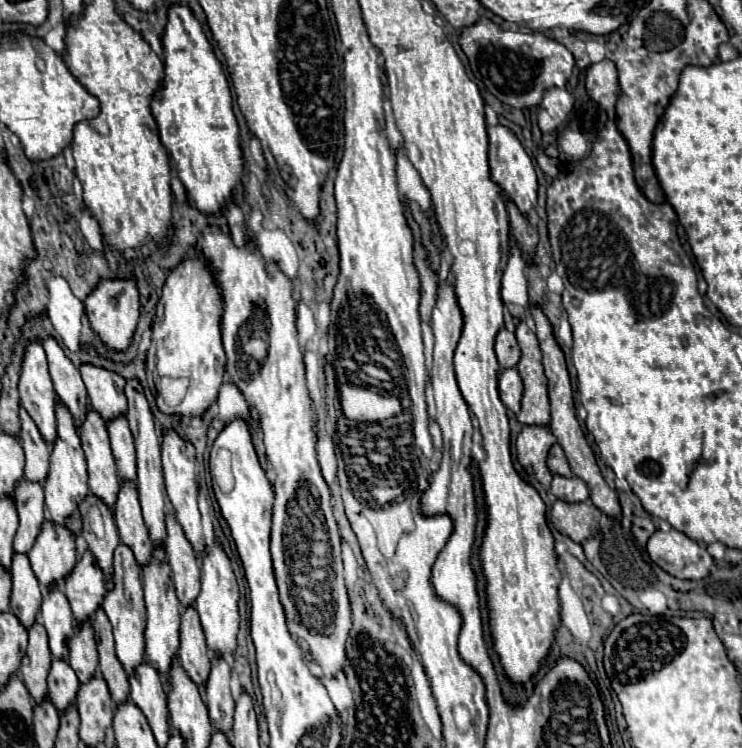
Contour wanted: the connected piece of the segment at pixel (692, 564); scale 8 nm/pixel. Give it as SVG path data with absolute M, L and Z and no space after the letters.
M670 529L668 533L656 531L648 539L646 549L654 563L678 579L704 579L714 565L704 543L698 543L676 529Z

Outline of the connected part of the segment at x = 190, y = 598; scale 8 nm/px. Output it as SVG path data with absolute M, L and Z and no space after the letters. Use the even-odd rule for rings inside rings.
M166 513L166 557L172 569L172 581L176 587L176 595L182 603L182 607L188 607L194 603L198 597L198 587L200 587L200 567L198 567L198 557L194 555L194 549L190 547L190 541L186 539L182 527L178 527L178 519L174 513Z

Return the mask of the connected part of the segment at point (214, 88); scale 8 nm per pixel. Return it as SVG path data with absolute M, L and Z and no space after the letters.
M172 3L168 7L162 45L164 79L152 99L152 115L158 123L162 145L174 157L178 175L194 207L202 213L220 213L238 177L244 173L238 123L232 113L226 73L214 55L200 19L186 3Z

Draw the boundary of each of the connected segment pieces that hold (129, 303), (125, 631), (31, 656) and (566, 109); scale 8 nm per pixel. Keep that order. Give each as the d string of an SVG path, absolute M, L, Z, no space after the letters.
M130 275L128 279L102 279L94 291L86 297L84 301L88 319L92 329L100 335L100 339L112 347L112 349L126 349L130 345L132 333L138 323L138 313L140 313L140 293L136 285L136 277Z
M120 543L114 551L114 587L106 591L104 603L102 603L112 627L114 627L114 639L116 639L116 655L120 663L124 665L126 673L132 673L134 667L144 659L144 599L142 599L142 579L140 579L140 567L134 559L134 551Z
M36 621L28 629L28 651L22 657L22 667L20 667L20 677L36 703L40 703L46 695L46 675L50 669L50 661L52 655L48 649L46 629L42 627L42 623Z
M548 89L544 93L540 111L538 111L538 127L542 133L550 133L564 123L574 105L574 97L564 89Z

